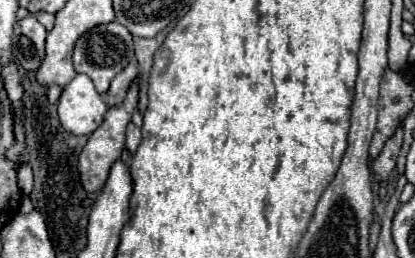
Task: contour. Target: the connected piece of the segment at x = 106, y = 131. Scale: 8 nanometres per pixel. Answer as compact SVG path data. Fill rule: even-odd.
M132 84L132 88L128 90L124 102L120 106L108 108L108 112L104 116L104 122L90 134L86 146L82 148L82 152L78 156L78 172L80 172L80 182L82 182L86 192L102 190L102 186L108 178L110 166L120 158L120 154L124 150L124 144L126 144L124 142L126 140L126 126L132 120L132 112L136 110L136 102L138 102L138 86Z

